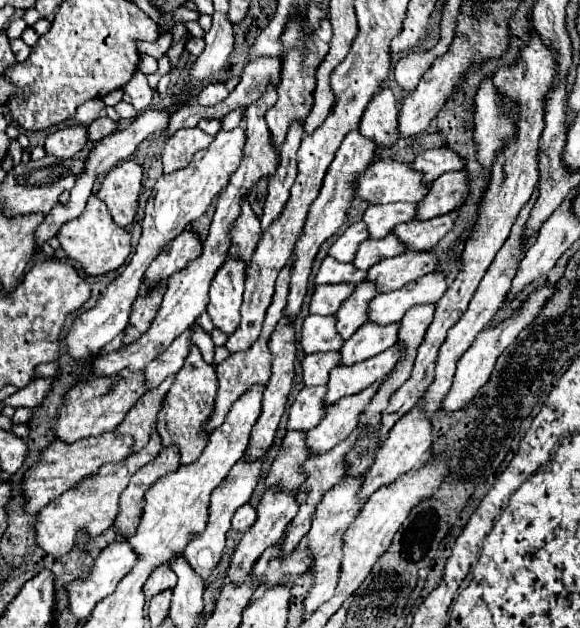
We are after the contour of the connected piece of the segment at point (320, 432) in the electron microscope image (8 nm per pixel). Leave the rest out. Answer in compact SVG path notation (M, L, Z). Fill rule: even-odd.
M385 379L369 385L369 389L363 389L353 397L343 397L337 403L329 405L325 419L307 433L307 447L311 449L311 453L325 453L333 449L333 445L345 441L345 437L349 437L351 431L357 427L357 419L375 397L383 381Z

